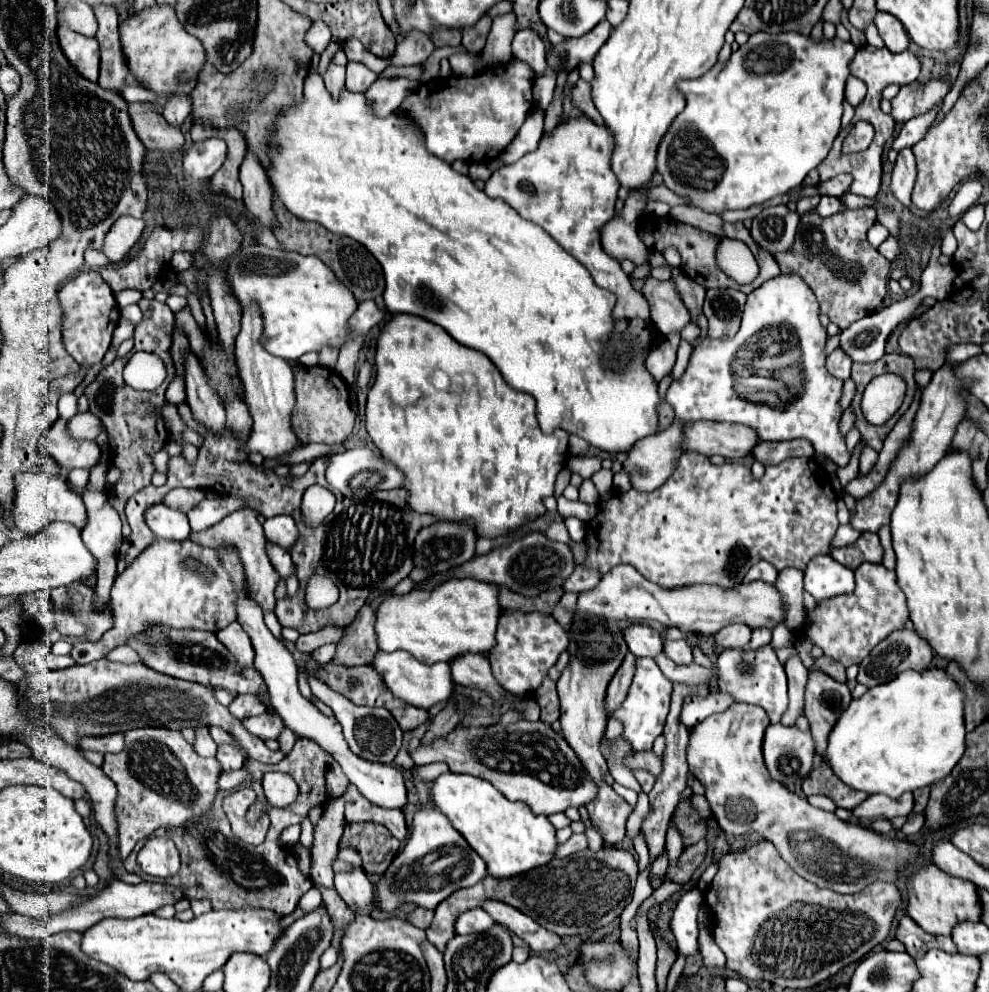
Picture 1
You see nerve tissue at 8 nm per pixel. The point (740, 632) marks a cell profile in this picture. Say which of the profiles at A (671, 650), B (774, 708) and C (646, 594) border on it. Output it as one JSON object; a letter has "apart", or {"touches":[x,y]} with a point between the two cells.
{"A":"apart","B":{"touches":[733,647]},"C":{"touches":[734,623]}}

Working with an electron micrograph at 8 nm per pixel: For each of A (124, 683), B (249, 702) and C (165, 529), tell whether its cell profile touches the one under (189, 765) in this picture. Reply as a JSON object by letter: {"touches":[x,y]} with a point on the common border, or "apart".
{"A":{"touches":[154,726]},"B":"apart","C":"apart"}

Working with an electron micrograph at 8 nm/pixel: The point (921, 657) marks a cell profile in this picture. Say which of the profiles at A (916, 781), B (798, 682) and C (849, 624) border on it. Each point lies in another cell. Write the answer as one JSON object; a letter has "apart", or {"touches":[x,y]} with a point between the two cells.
{"A":{"touches":[899,674]},"B":"apart","C":{"touches":[878,643]}}

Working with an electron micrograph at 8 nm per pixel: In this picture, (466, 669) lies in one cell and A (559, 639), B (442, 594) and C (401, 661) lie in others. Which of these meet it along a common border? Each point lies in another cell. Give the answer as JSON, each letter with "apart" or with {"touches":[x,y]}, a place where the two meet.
{"A":{"touches":[494,675]},"B":{"touches":[464,652]},"C":{"touches":[450,673]}}

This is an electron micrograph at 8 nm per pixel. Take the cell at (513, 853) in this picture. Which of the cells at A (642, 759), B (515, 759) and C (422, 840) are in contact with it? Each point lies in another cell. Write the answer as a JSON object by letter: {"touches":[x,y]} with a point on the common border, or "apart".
{"A":"apart","B":{"touches":[499,790]},"C":{"touches":[461,835]}}

